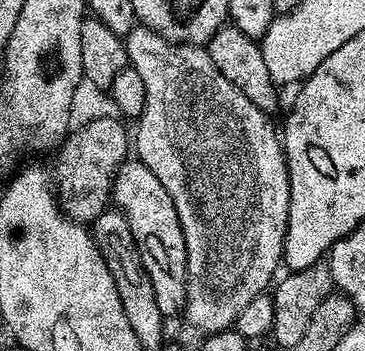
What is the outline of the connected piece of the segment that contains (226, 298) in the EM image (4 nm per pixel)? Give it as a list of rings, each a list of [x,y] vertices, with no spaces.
[[[137,25],[132,28],[132,31],[124,39],[124,47],[128,51],[128,62],[138,73],[138,77],[144,86],[144,111],[140,114],[138,122],[134,127],[134,151],[138,154],[139,162],[146,165],[146,169],[150,169],[150,173],[154,173],[154,177],[158,177],[158,181],[162,181],[166,193],[170,193],[170,201],[174,201],[174,209],[178,209],[178,221],[182,225],[182,237],[186,237],[186,257],[188,258],[188,292],[186,293],[186,301],[184,302],[184,309],[182,318],[193,327],[194,330],[200,331],[204,335],[213,335],[219,331],[229,330],[235,324],[238,313],[242,313],[242,309],[246,309],[246,305],[250,301],[254,301],[254,297],[265,294],[269,290],[268,282],[272,279],[272,274],[276,271],[276,266],[281,266],[284,258],[284,238],[288,232],[288,206],[290,205],[290,181],[288,180],[288,162],[284,156],[284,145],[281,136],[278,134],[278,127],[271,123],[269,116],[262,109],[258,109],[258,105],[254,105],[254,101],[250,101],[250,97],[246,97],[246,93],[242,93],[234,85],[230,85],[230,81],[226,81],[226,77],[222,77],[222,73],[218,73],[218,65],[214,65],[214,61],[208,56],[207,50],[203,46],[193,45],[190,43],[172,43],[168,39],[162,38],[158,33],[151,31],[149,27]]]

